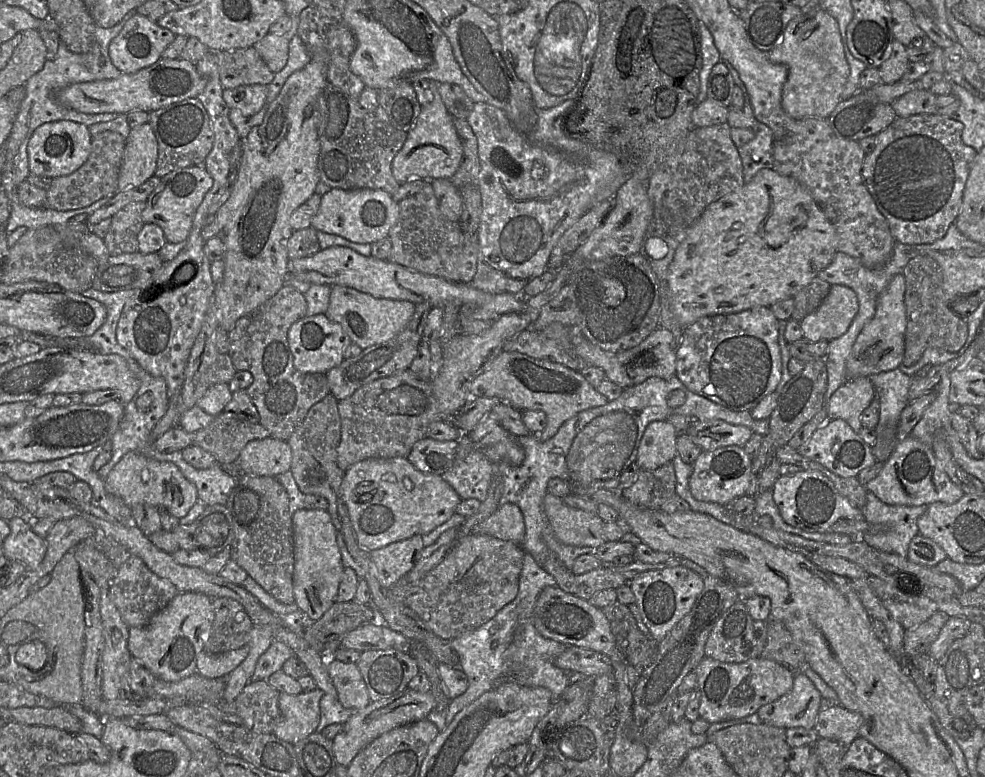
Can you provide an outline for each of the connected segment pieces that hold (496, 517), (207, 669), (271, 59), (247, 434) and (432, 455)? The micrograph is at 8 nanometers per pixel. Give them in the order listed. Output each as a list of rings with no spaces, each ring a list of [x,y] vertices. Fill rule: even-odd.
[[[506,503],[481,522],[473,534],[485,534],[501,540],[512,541],[521,546],[525,537],[523,514],[517,505]]]
[[[248,644],[221,653],[203,650],[197,657],[196,672],[207,678],[226,677],[248,656],[249,650]]]
[[[300,16],[289,17],[290,28],[285,33],[269,32],[253,46],[274,74],[281,71],[287,64],[290,41],[297,34]]]
[[[222,411],[214,416],[207,427],[194,433],[192,445],[211,453],[218,464],[235,464],[248,442],[270,436],[260,423],[252,423],[232,412]]]
[[[425,437],[417,441],[408,460],[421,472],[442,476],[453,465],[458,449],[458,440],[437,441]]]

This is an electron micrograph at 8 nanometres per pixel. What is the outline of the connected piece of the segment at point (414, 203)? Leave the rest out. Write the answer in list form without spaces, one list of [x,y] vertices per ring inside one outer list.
[[[421,180],[424,181],[424,184],[420,190],[398,202],[398,218],[388,234],[391,250],[387,260],[425,275],[442,277],[451,282],[465,282],[468,284],[472,281],[477,271],[479,253],[477,234],[464,234],[459,222],[448,220],[439,210],[431,181]]]

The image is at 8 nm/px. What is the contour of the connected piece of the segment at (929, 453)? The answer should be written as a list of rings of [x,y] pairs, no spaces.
[[[909,436],[900,437],[895,449],[880,473],[865,488],[888,505],[919,506],[935,502],[953,504],[963,497],[963,491],[938,467],[932,446]]]

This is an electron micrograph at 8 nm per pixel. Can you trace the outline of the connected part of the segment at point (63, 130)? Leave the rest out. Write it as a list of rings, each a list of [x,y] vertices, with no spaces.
[[[53,121],[40,125],[27,144],[29,173],[47,178],[66,176],[80,168],[91,152],[92,136],[89,128],[71,121]]]

